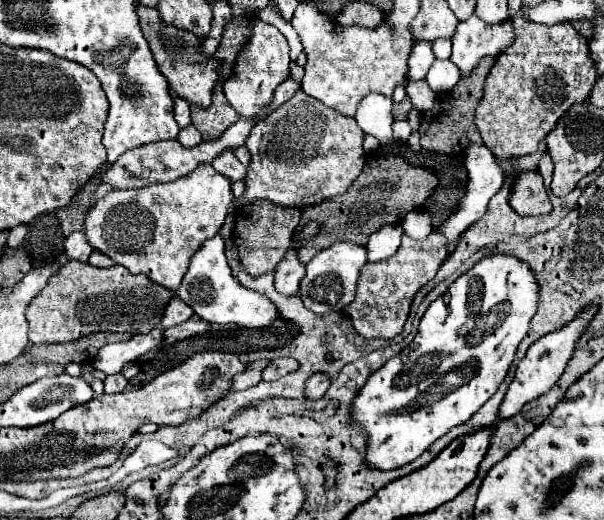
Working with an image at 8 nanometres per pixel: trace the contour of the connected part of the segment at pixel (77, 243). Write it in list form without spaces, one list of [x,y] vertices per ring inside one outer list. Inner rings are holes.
[[[73,232],[67,240],[65,240],[65,256],[69,260],[79,260],[79,262],[87,262],[87,258],[91,256],[93,248],[89,246],[87,238],[83,232]]]

